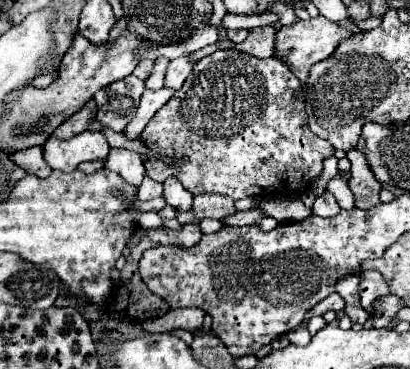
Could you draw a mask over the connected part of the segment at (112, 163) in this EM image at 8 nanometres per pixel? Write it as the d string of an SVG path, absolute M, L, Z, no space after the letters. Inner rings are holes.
M111 149L105 167L119 173L123 177L123 181L127 181L133 187L139 187L143 177L145 177L145 169L143 169L143 161L139 157L139 153L135 151L127 151L127 149Z

